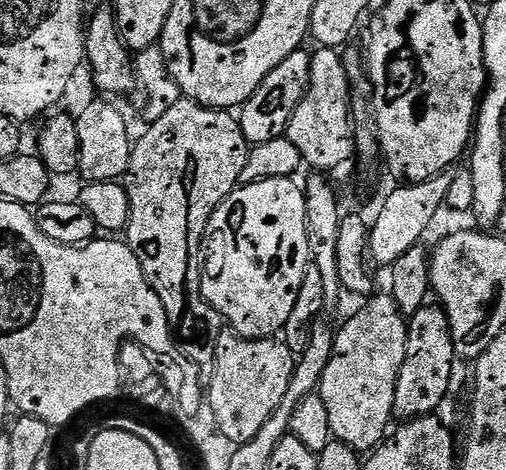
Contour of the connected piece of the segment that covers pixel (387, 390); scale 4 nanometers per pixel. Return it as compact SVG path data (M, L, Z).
M377 295L367 298L363 302L367 303L342 328L337 328L334 355L324 369L320 384L333 438L359 453L373 452L391 430L396 381L406 356L407 316L398 308L393 295Z

